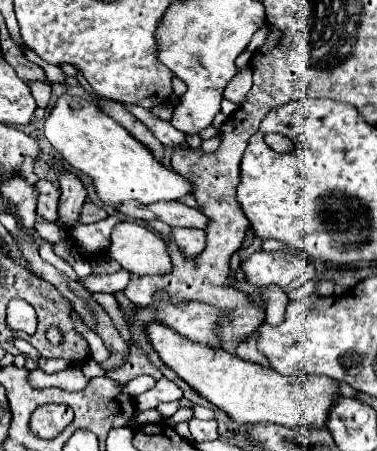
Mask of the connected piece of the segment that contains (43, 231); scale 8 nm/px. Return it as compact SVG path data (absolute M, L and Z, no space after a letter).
M36 222L34 228L42 238L46 238L50 242L56 242L56 234L62 232L58 226L54 226L54 222Z

